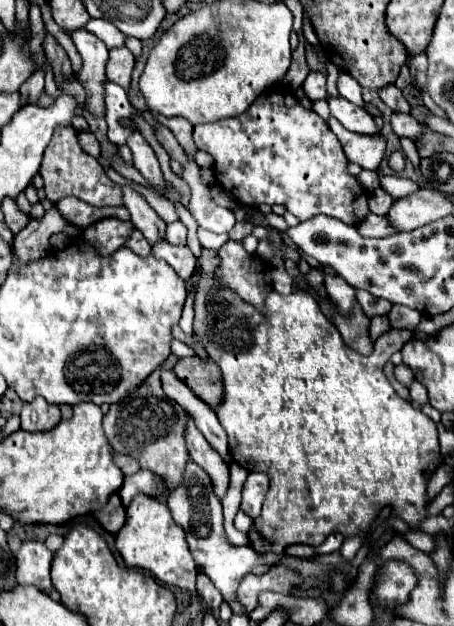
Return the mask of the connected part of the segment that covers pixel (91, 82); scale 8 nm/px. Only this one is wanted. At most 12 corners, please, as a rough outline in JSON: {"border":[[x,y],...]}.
{"border":[[94,34],[70,36],[84,60],[78,78],[88,110],[106,114],[102,84],[108,48]]}

